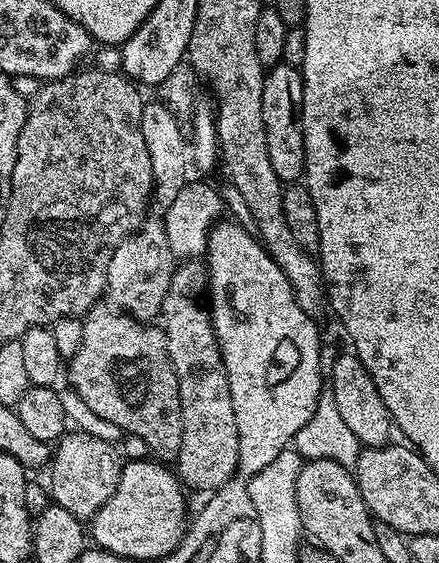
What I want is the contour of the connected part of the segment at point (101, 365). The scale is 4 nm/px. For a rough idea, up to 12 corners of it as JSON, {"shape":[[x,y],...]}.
{"shape":[[92,308],[69,386],[178,461],[179,379],[162,327]]}

